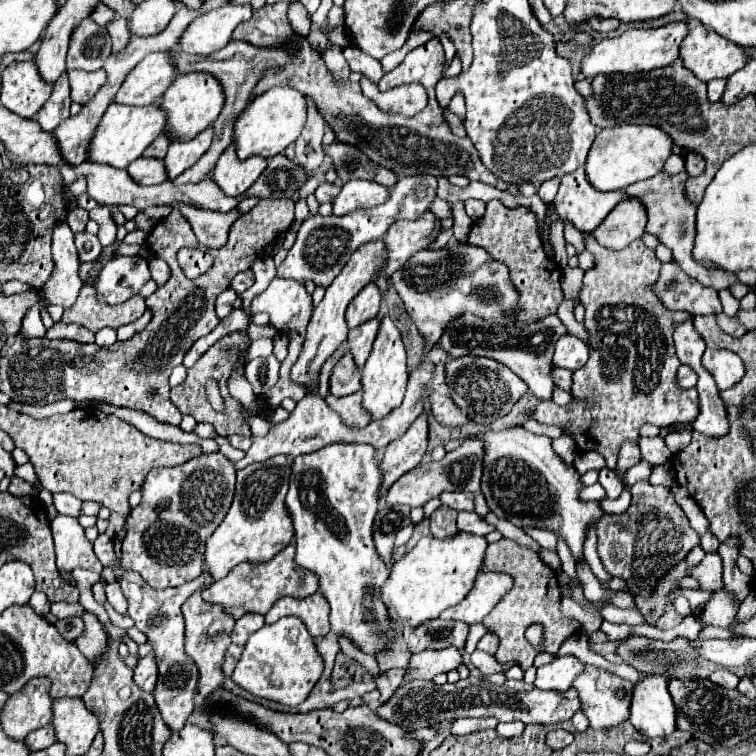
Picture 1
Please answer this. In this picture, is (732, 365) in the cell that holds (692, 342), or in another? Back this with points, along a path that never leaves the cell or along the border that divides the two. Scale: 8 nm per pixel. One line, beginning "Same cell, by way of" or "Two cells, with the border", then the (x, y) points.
Two cells, with the border (707, 347), (705, 349), (704, 355), (702, 356), (702, 364), (711, 372), (714, 381)

